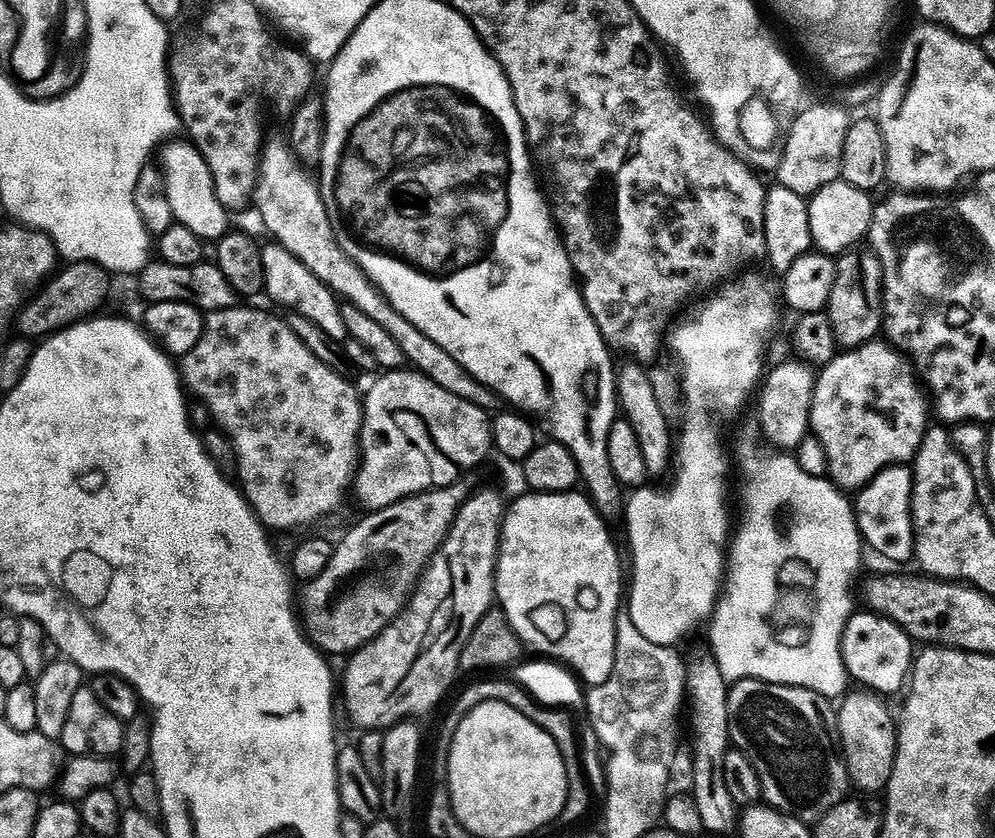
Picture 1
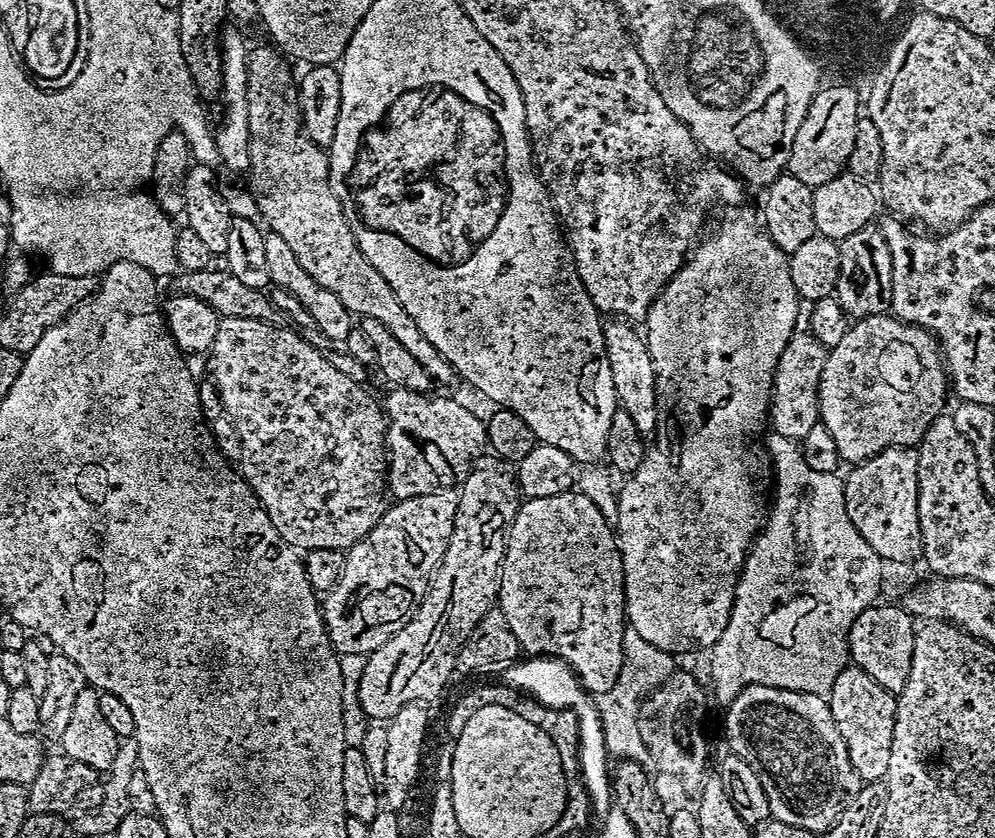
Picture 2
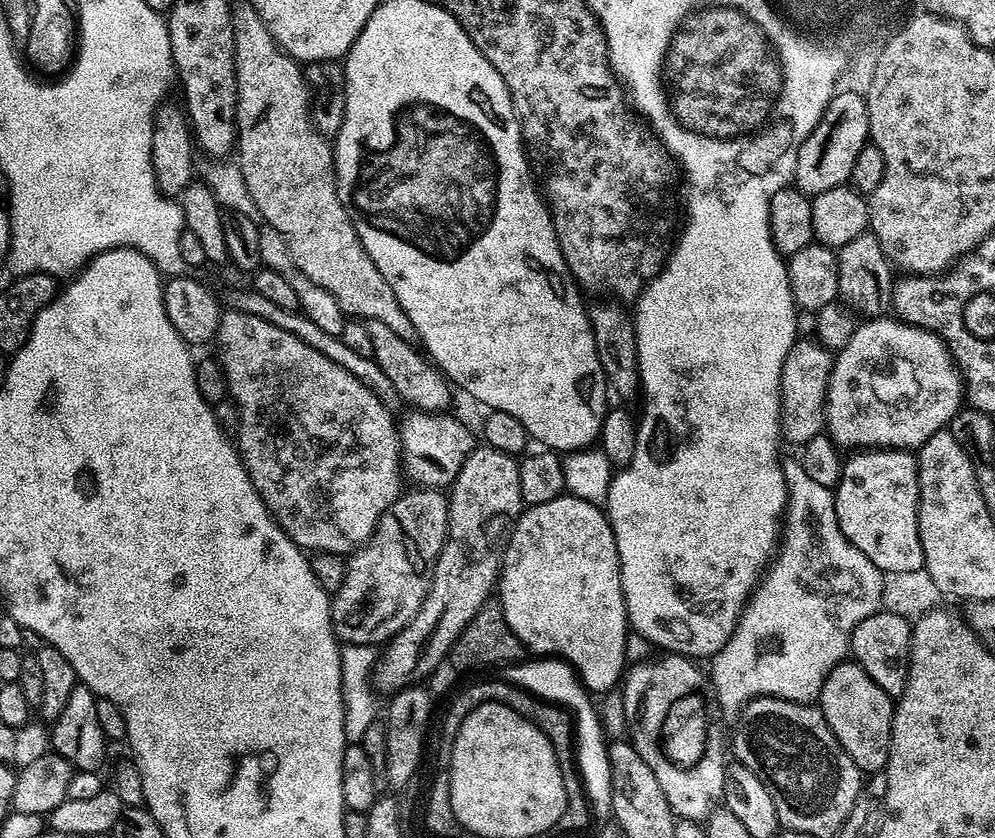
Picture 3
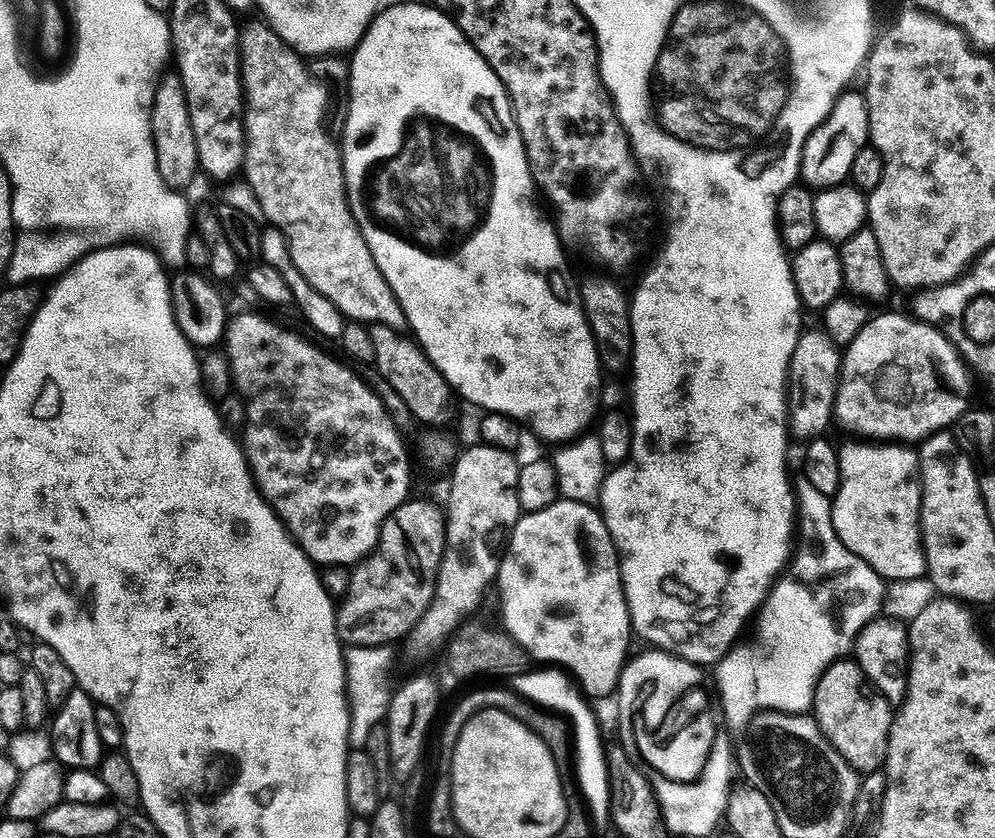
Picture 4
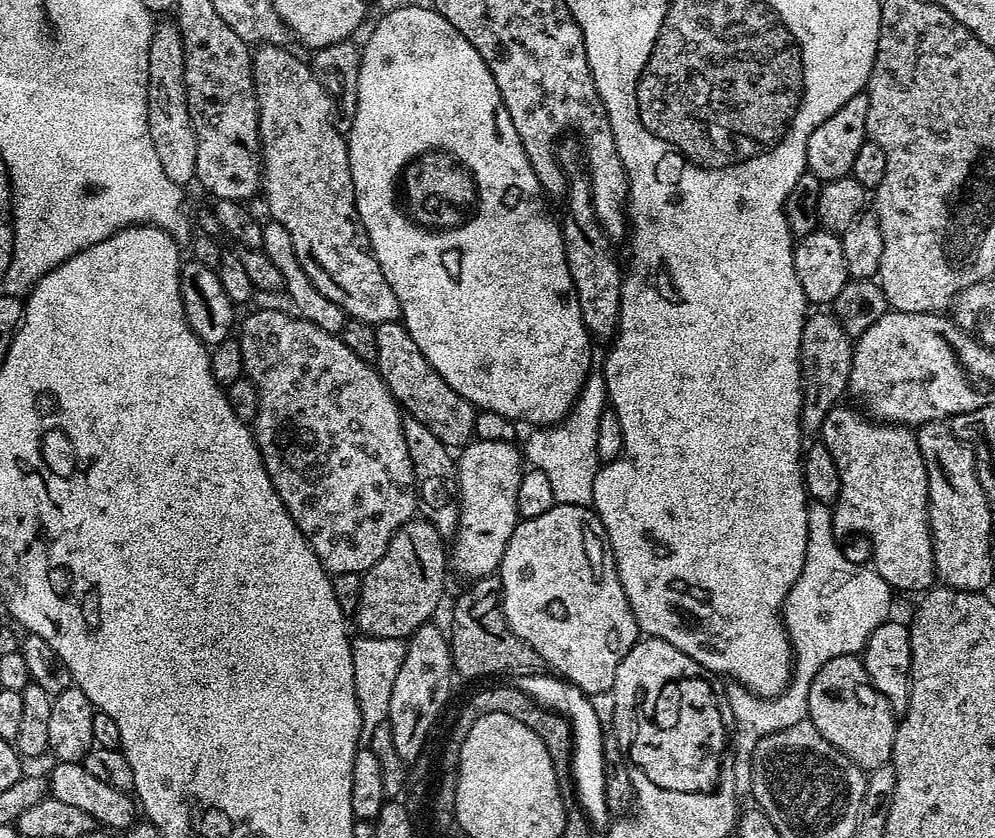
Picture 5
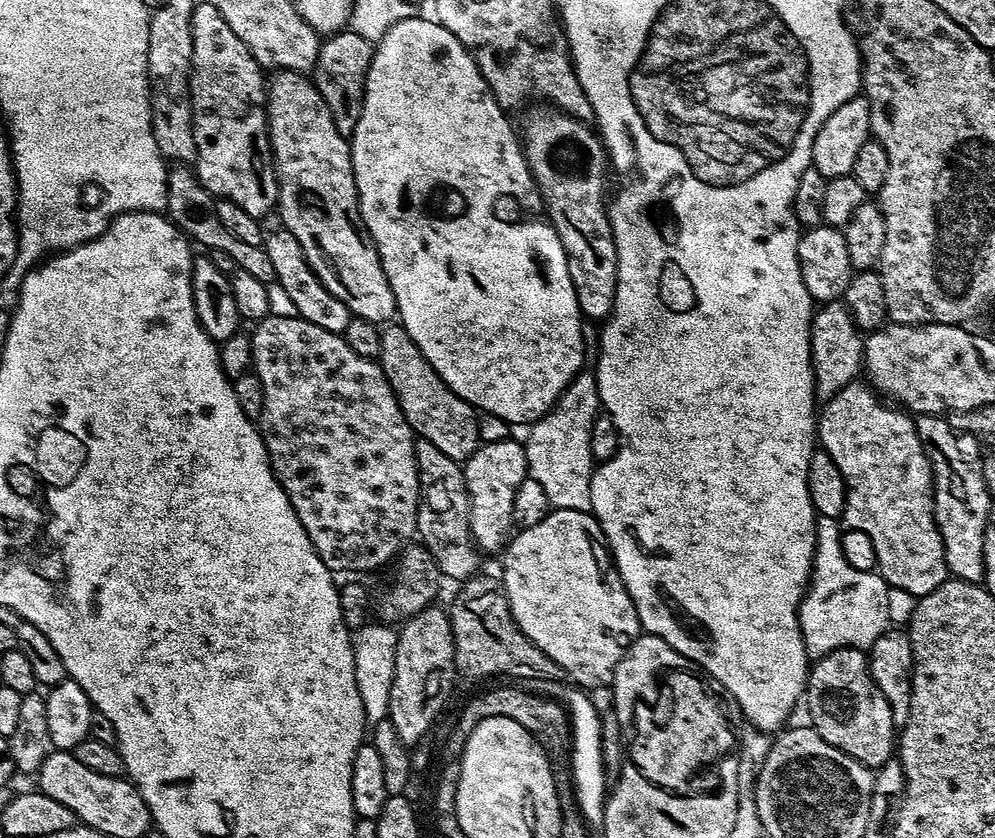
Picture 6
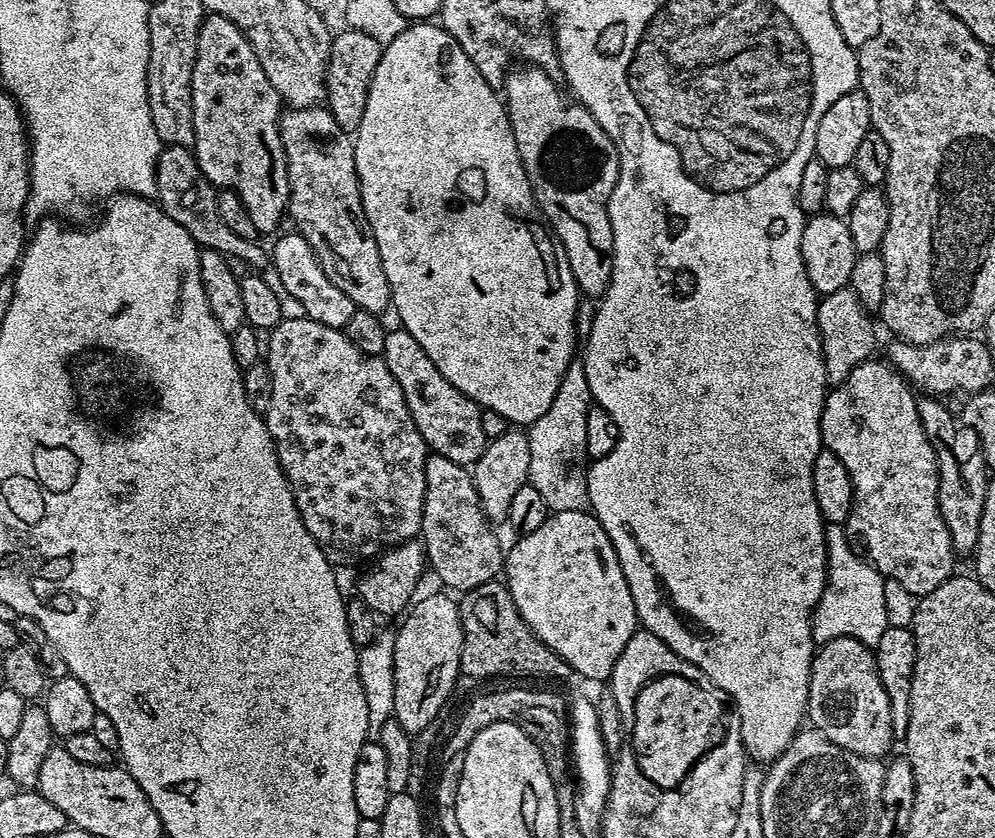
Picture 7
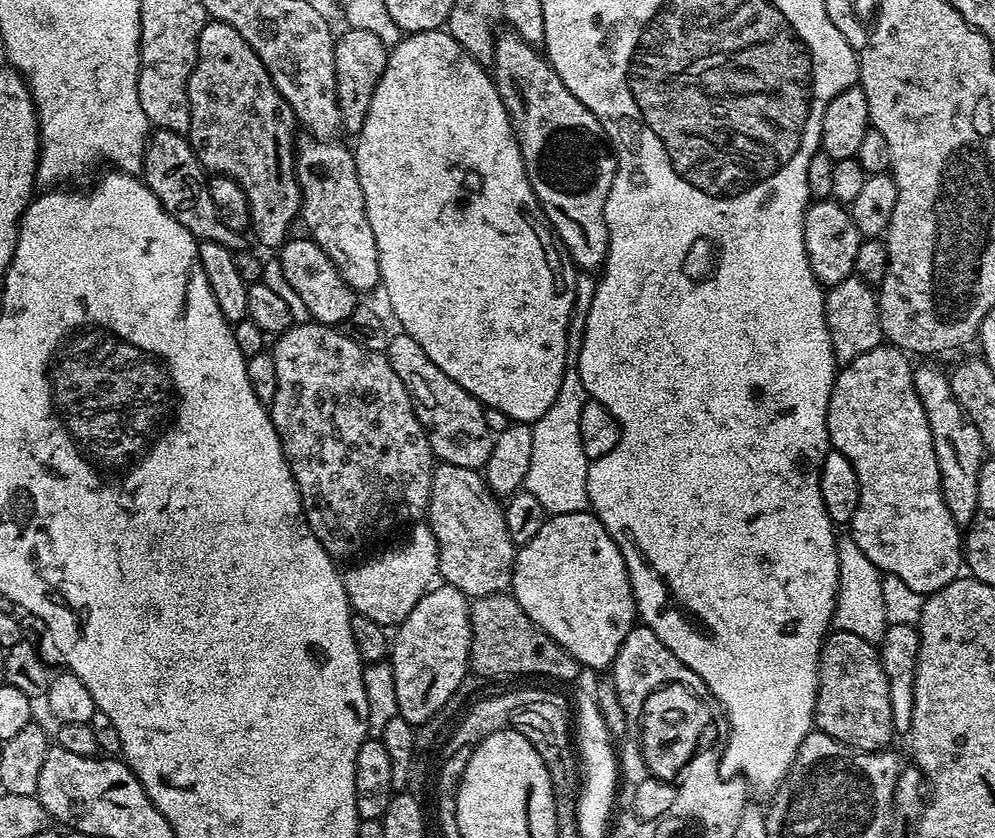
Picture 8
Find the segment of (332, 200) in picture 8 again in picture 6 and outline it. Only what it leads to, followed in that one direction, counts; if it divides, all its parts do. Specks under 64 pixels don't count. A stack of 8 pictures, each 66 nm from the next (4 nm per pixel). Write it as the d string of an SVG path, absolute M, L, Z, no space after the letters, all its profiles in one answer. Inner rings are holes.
M276 70L266 84L268 110L268 141L276 165L278 198L276 208L284 229L298 240L301 254L309 270L319 280L319 287L329 297L345 304L353 317L368 312L368 296L376 296L376 288L384 288L386 274L380 265L380 255L364 229L360 199L352 169L352 145L349 137L335 129L334 118L313 81L301 72Z

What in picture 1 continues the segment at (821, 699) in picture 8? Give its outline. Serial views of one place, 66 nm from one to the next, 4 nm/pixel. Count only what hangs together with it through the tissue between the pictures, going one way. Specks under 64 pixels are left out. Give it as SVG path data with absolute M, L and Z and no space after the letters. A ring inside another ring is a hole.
M851 690L845 691L843 695L839 697L838 703L840 703L840 709L836 712L836 724L834 720L834 728L835 731L838 733L838 748L839 751L842 753L842 759L844 765L848 768L848 779L851 781L853 785L856 784L858 787L861 788L862 791L868 792L864 794L876 794L876 791L887 789L888 787L888 779L890 778L890 770L894 766L894 754L896 753L896 720L894 719L893 713L892 716L888 713L888 708L886 705L883 704L881 697L877 695L877 693L871 690L856 690L860 692L851 692Z

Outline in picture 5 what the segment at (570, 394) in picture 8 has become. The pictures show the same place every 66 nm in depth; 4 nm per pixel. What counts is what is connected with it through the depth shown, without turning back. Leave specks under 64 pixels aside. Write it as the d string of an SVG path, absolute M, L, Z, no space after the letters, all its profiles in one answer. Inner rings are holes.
M593 370L589 372L587 380L580 391L576 404L569 410L567 416L558 424L549 426L540 426L528 436L528 441L522 444L522 452L526 457L527 463L536 468L550 482L550 490L554 490L556 504L569 504L591 509L596 499L596 477L598 469L601 467L601 460L596 456L596 447L598 446L598 422L602 414L606 411L604 404L610 396L610 390L604 381L603 371Z

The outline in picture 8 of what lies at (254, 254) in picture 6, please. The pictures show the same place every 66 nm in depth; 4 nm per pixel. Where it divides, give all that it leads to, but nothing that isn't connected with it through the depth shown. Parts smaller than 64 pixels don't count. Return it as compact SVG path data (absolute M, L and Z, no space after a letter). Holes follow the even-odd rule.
M156 130L148 137L148 145L144 148L144 166L142 179L158 202L197 242L216 242L232 253L245 251L245 237L239 232L230 230L230 226L218 218L218 210L214 210L214 202L210 198L208 176L206 170L196 157L196 151L188 143L187 135L179 132Z

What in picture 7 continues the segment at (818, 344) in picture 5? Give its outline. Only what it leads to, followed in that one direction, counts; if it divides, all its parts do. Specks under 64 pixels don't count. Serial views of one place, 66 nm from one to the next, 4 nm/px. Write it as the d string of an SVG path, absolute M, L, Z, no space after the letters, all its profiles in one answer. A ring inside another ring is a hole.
M852 288L823 293L816 306L816 325L820 331L822 358L826 366L829 385L846 382L850 370L869 359L876 348L876 332L872 329L873 317L858 302L858 294Z

